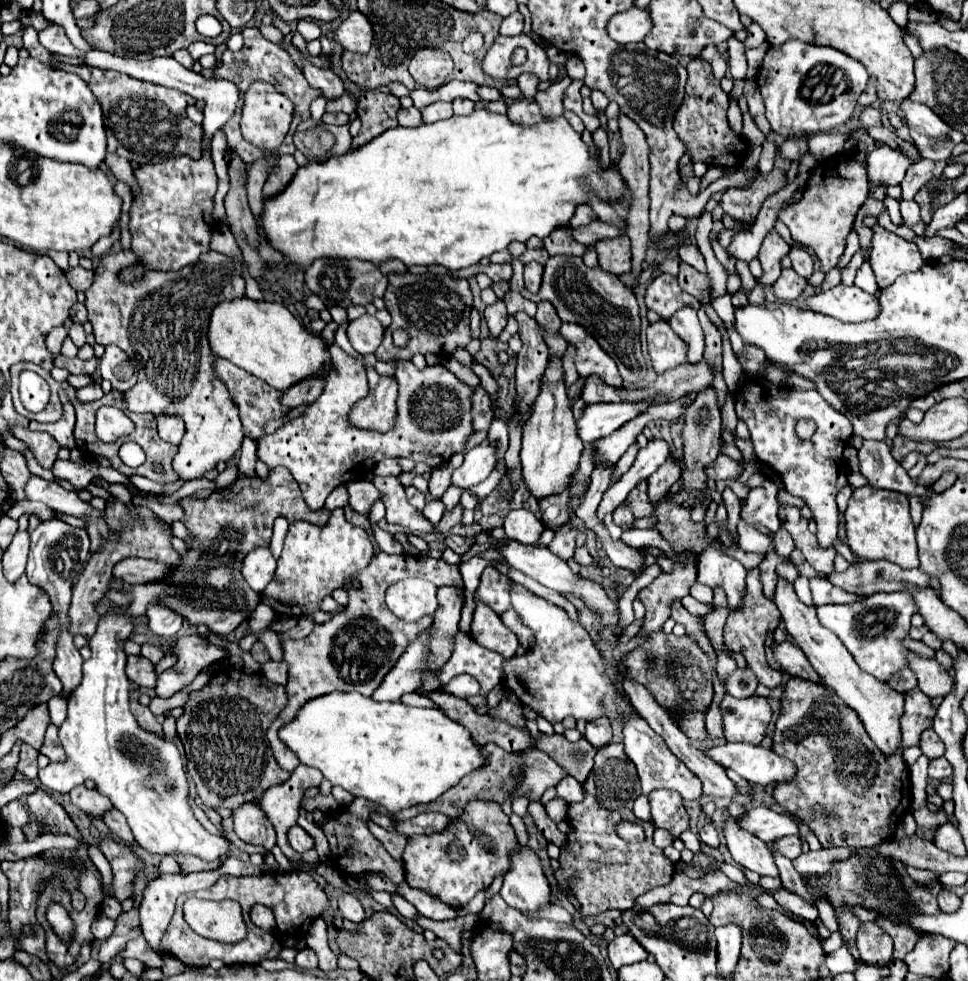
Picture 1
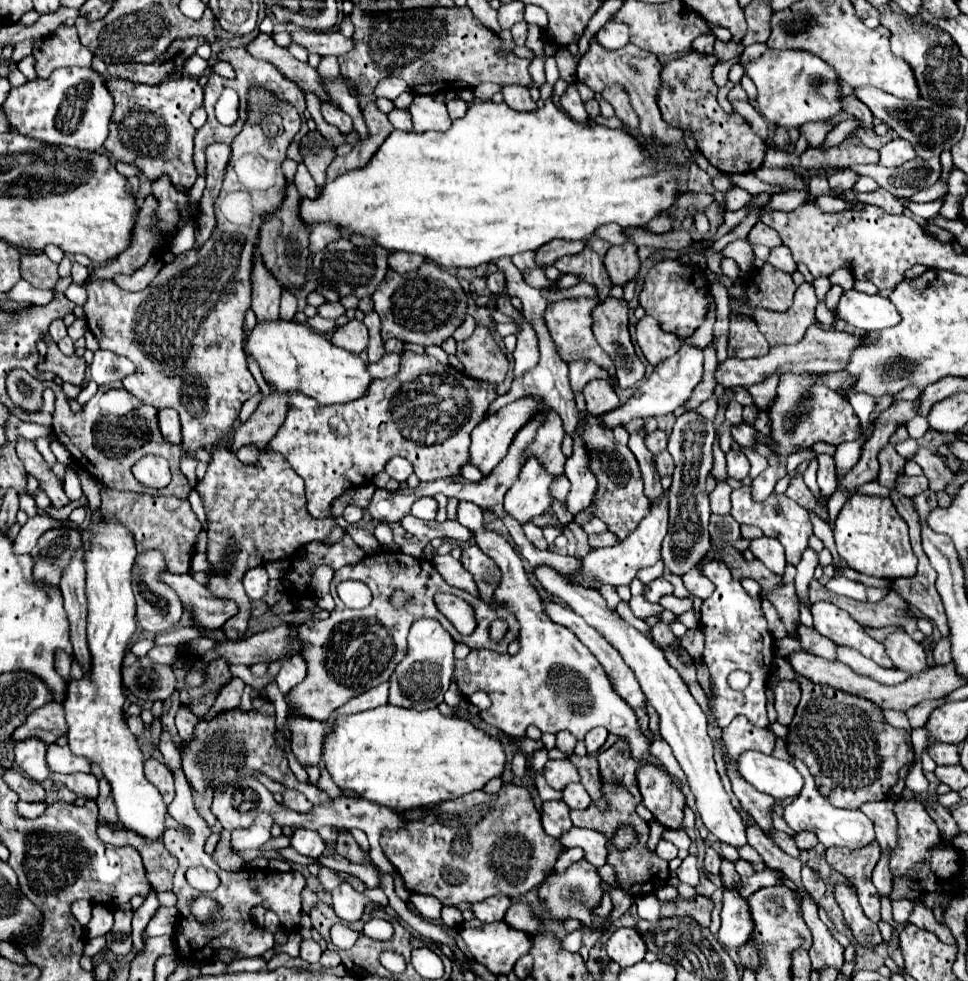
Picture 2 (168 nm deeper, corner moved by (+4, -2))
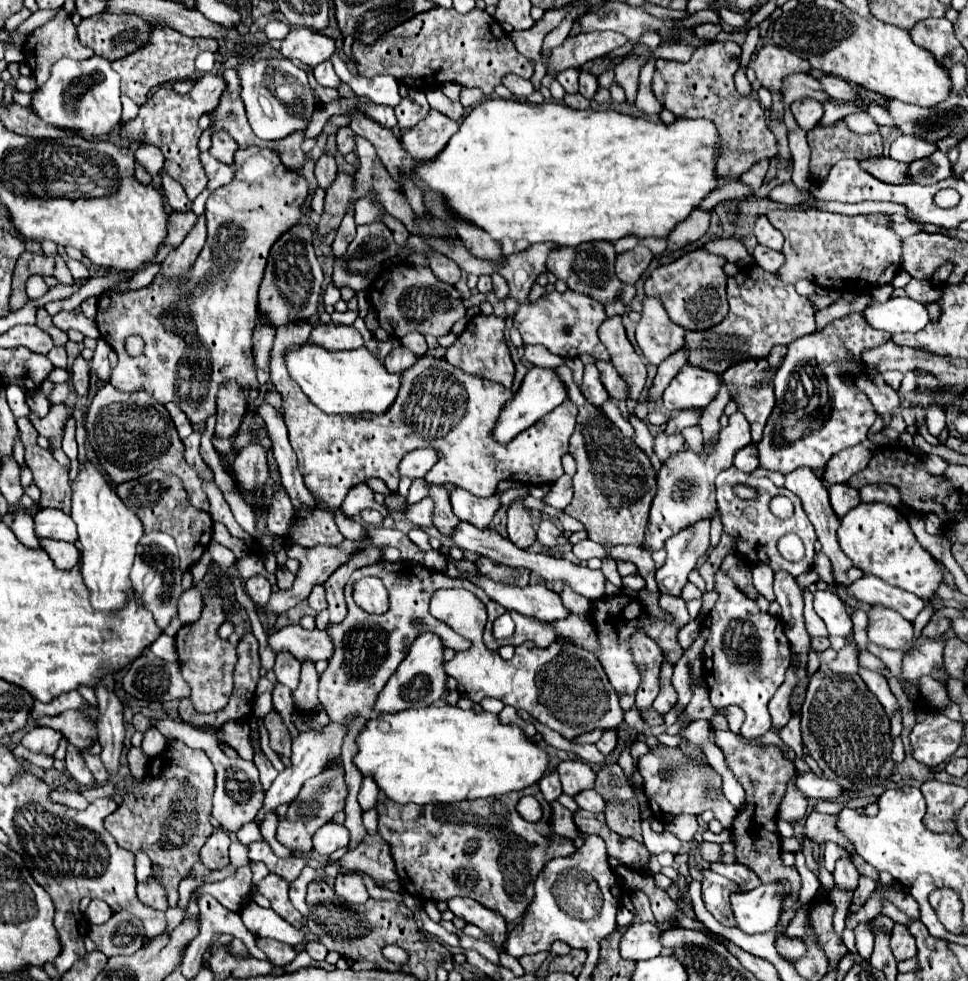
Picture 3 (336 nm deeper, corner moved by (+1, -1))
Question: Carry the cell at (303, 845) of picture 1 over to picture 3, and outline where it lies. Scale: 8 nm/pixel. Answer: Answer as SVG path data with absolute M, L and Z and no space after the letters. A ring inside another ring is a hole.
M334 821L320 827L314 835L314 851L318 851L320 855L330 855L340 847L348 847L348 843L350 843L350 833L344 829L344 825Z

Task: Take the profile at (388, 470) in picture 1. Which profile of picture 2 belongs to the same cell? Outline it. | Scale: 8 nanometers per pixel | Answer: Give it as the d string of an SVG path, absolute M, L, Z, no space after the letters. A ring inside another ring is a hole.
M391 458L385 466L385 472L399 482L405 482L407 476L413 472L413 466L405 458Z

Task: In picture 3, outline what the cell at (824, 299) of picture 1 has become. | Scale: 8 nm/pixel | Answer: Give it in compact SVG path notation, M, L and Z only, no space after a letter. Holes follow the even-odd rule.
M892 297L886 303L872 301L864 315L874 329L884 329L888 333L916 333L930 323L926 305L910 297Z

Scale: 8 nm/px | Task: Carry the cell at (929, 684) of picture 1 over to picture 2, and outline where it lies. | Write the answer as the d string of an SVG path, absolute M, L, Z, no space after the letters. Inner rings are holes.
M895 632L895 634L887 636L887 640L883 644L885 644L887 656L893 660L895 668L907 672L909 676L917 676L931 668L927 662L925 648L919 642L913 642L909 634Z

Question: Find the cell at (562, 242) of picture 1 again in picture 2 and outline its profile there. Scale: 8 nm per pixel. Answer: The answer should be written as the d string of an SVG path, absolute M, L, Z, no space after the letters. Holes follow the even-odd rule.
M599 238L599 246L601 246L601 256L599 256L597 250L587 248L581 254L563 256L563 258L555 260L555 268L559 268L561 274L569 274L569 272L579 274L581 280L597 286L599 298L603 300L603 298L609 296L609 288L611 288L611 280L609 280L605 266L603 266L603 256L605 256L605 252L609 250L611 244Z

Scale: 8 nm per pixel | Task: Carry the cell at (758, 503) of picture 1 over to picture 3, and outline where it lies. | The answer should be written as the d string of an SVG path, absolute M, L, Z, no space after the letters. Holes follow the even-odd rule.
M850 313L842 319L834 319L822 331L800 337L798 341L792 341L788 345L786 359L774 377L776 407L764 427L764 437L758 443L760 465L764 469L780 471L786 475L804 465L804 467L810 467L816 471L816 469L822 469L838 451L848 449L848 447L868 439L868 429L872 427L872 423L876 419L876 411L874 411L870 399L860 389L844 385L842 377L848 375L850 379L854 379L856 365L862 365L862 353L866 349L886 343L888 339L890 339L890 333L872 329L868 325L868 321L862 317L862 313Z

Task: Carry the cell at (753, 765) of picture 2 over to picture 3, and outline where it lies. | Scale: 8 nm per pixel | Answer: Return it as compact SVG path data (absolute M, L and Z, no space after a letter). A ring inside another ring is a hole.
M804 773L796 777L796 787L802 793L806 793L806 797L824 799L824 801L836 801L846 793L846 789L838 785L836 781L826 779L826 777L816 777L814 773Z

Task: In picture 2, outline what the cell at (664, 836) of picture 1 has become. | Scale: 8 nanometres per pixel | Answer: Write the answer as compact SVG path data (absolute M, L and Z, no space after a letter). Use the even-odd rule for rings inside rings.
M661 838L659 844L657 844L657 848L655 848L655 854L659 858L663 858L663 860L673 860L677 856L677 848L671 842L667 842L667 840Z

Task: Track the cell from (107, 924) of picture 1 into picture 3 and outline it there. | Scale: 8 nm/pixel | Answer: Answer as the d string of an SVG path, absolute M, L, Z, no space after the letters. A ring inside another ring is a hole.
M92 899L92 903L88 905L88 909L86 909L84 915L86 915L88 923L92 923L92 925L102 925L102 923L106 923L106 921L110 919L112 911L110 911L110 907L108 907L104 901Z

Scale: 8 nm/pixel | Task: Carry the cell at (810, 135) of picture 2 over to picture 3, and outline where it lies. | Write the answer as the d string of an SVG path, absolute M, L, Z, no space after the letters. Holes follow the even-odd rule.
M854 113L844 119L854 133L876 133L880 127L868 113Z

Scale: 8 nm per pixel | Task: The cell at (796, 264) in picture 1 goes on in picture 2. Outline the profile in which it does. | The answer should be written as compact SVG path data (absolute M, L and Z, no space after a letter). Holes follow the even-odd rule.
M787 246L773 248L771 254L769 254L769 264L775 266L777 270L783 270L783 272L789 272L789 274L793 274L797 270L797 264L793 262L791 252L787 250Z

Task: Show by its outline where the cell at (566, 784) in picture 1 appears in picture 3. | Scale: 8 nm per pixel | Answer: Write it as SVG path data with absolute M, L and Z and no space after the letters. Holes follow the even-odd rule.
M588 789L588 791L582 791L578 793L576 797L576 803L580 805L580 809L586 809L586 811L592 811L592 813L602 813L604 807L606 807L606 801L600 793L596 793L594 789Z

